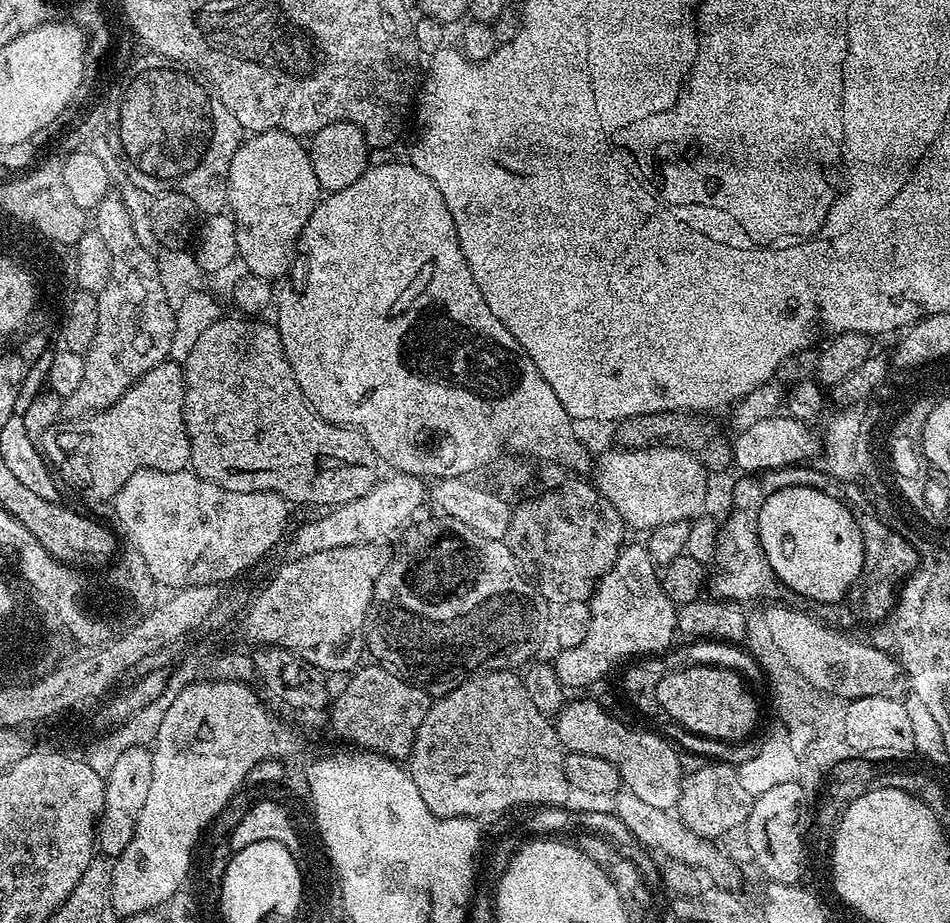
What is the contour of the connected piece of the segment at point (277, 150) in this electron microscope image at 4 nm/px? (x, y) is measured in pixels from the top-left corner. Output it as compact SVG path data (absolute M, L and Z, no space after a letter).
M275 130L249 135L234 154L234 162L230 162L228 179L228 202L236 222L236 251L242 264L244 260L243 267L255 276L273 282L279 281L279 276L286 275L292 259L298 256L302 230L321 199L322 189L315 177L312 157L303 139Z

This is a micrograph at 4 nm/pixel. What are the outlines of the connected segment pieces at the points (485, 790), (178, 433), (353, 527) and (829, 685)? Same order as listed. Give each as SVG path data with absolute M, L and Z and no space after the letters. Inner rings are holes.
M510 671L497 673L490 678L484 680L476 680L464 688L460 688L456 694L452 694L450 698L446 698L442 704L438 704L430 716L426 717L426 722L420 730L420 735L415 736L414 746L411 754L408 757L408 769L412 773L415 780L415 785L418 786L419 794L422 795L422 800L426 806L430 807L435 816L440 817L441 814L478 814L478 812L488 812L488 810L498 810L504 808L512 802L518 800L535 800L539 807L544 806L558 806L565 807L570 801L570 794L572 795L572 787L566 778L565 774L565 753L564 748L556 748L554 742L554 734L548 728L548 721L550 718L544 715L528 695L528 690L523 682L523 679L515 672Z
M169 358L163 364L154 366L141 380L136 381L118 402L98 412L87 413L77 424L69 423L64 429L60 444L68 449L65 467L59 473L68 479L78 491L92 500L111 501L126 486L126 478L143 468L163 472L182 472L189 467L190 438L184 421L184 369L175 359Z
M392 472L388 477L379 479L362 498L348 503L335 505L328 512L314 520L304 523L292 540L292 551L297 557L340 548L340 546L379 543L395 530L401 531L428 500L427 483L416 475L405 472Z
M764 608L762 614L768 619L772 636L776 636L776 644L788 652L788 660L792 660L808 680L816 680L829 697L841 696L841 701L847 702L897 691L896 683L902 680L902 669L895 655L887 656L872 644L851 640L796 608Z

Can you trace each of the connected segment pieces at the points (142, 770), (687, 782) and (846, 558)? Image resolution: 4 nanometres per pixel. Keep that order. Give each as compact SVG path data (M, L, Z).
M139 746L122 753L118 762L114 762L112 769L106 773L104 808L100 812L100 823L96 825L96 843L105 857L120 856L126 846L130 846L130 838L134 838L134 830L138 826L138 814L142 814L146 794L150 794L150 778L154 774L148 753L140 751Z
M706 762L706 764L694 772L688 772L680 786L679 802L676 807L676 814L688 829L694 834L708 839L718 840L722 834L731 827L747 824L750 810L752 809L755 797L743 789L742 782L738 779L736 768L719 762Z
M804 485L769 491L760 511L757 530L760 533L760 545L777 581L808 600L817 600L820 604L832 604L840 599L843 601L858 576L865 571L866 561L858 522L853 516L853 509L839 495Z

